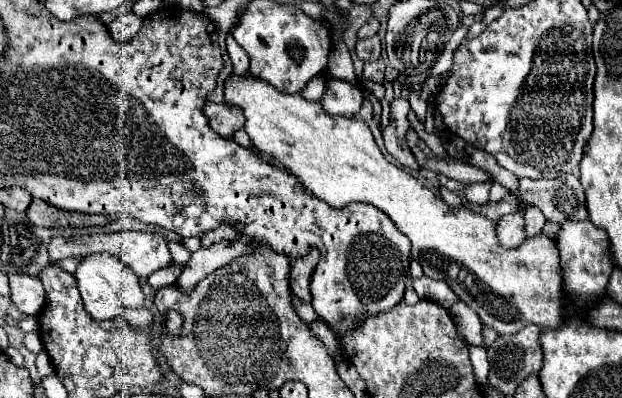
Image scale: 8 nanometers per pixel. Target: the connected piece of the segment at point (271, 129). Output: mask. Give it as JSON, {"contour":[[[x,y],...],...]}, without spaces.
{"contour":[[[230,73],[230,75],[226,77],[226,81],[224,81],[224,103],[230,105],[230,107],[240,107],[240,109],[242,109],[242,113],[244,113],[244,117],[246,117],[244,131],[248,133],[250,141],[254,143],[254,147],[256,147],[260,153],[266,153],[266,155],[274,157],[282,167],[286,167],[292,175],[296,175],[298,181],[300,181],[308,191],[312,191],[316,197],[320,197],[322,201],[326,201],[328,205],[332,205],[332,207],[336,207],[336,209],[342,209],[342,207],[346,207],[348,203],[360,201],[360,203],[372,203],[374,207],[378,207],[380,211],[384,211],[384,213],[394,221],[394,225],[410,239],[410,243],[412,243],[412,257],[422,265],[424,275],[448,283],[450,289],[452,289],[468,307],[472,307],[472,309],[476,311],[476,315],[482,319],[484,325],[492,327],[492,329],[498,331],[500,335],[518,333],[520,329],[524,329],[524,327],[530,325],[530,323],[538,325],[538,327],[542,327],[542,329],[550,329],[550,327],[556,329],[556,327],[562,325],[562,321],[564,321],[562,275],[560,275],[560,263],[558,263],[558,249],[556,249],[556,243],[554,243],[552,239],[548,239],[548,237],[544,237],[544,235],[536,235],[536,237],[524,241],[524,243],[522,243],[520,247],[516,247],[516,249],[504,249],[504,247],[500,247],[498,241],[496,241],[496,231],[494,231],[496,223],[494,223],[494,221],[490,221],[490,219],[486,219],[486,217],[474,213],[474,211],[468,211],[466,207],[460,207],[460,209],[448,207],[448,205],[442,201],[440,195],[432,193],[432,191],[430,191],[426,185],[422,185],[416,177],[412,177],[412,175],[406,173],[404,169],[400,169],[400,167],[396,167],[396,165],[392,165],[392,163],[388,163],[388,161],[384,159],[384,155],[380,153],[380,149],[378,149],[378,145],[376,145],[376,141],[374,141],[374,137],[372,137],[372,133],[370,133],[370,129],[368,129],[366,123],[356,121],[356,119],[346,119],[346,117],[332,117],[332,115],[324,113],[324,107],[320,105],[320,101],[308,101],[308,99],[304,99],[300,93],[294,93],[294,95],[280,93],[280,91],[276,91],[270,83],[266,83],[266,81],[262,81],[262,79],[256,79],[256,77],[252,77],[252,75],[236,75],[236,73]]]}

